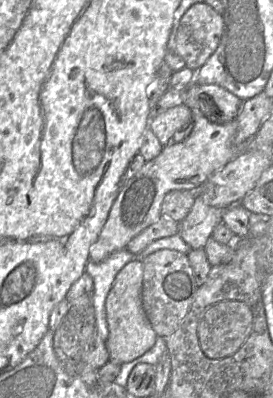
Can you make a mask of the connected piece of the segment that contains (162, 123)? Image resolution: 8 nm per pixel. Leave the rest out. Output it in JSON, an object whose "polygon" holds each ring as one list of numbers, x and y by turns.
{"polygon":[[184,103,151,118,148,128,162,146,176,143,193,120,191,109]]}

